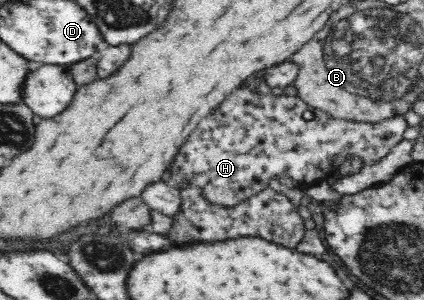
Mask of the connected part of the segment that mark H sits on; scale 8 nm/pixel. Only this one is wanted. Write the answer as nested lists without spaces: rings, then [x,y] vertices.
[[[240,86],[198,123],[198,129],[194,129],[190,137],[186,137],[184,145],[170,162],[165,178],[179,190],[197,187],[203,199],[212,205],[233,208],[264,191],[272,179],[288,177],[306,183],[306,186],[316,186],[316,183],[326,181],[350,157],[356,157],[362,166],[376,165],[398,145],[407,127],[405,116],[362,124],[336,119],[325,111],[312,108],[298,95],[274,95],[274,91],[258,93]]]

